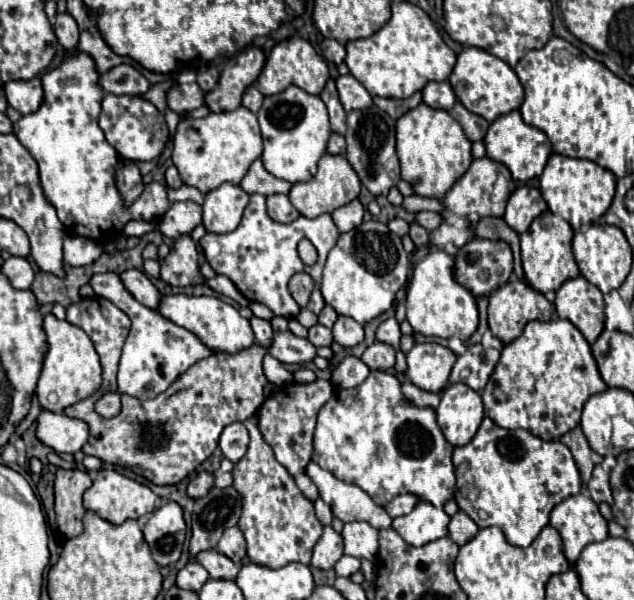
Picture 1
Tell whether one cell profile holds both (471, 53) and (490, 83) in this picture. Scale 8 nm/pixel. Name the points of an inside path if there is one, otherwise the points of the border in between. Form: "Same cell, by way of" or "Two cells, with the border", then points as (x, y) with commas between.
Same cell, by way of (479, 68)

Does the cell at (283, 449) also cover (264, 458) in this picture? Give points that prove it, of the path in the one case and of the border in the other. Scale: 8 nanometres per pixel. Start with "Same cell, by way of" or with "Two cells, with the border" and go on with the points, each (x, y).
Two cells, with the border (257, 414), (260, 431), (266, 443), (272, 447), (276, 459), (294, 476), (296, 485), (300, 488), (302, 495), (313, 502)

